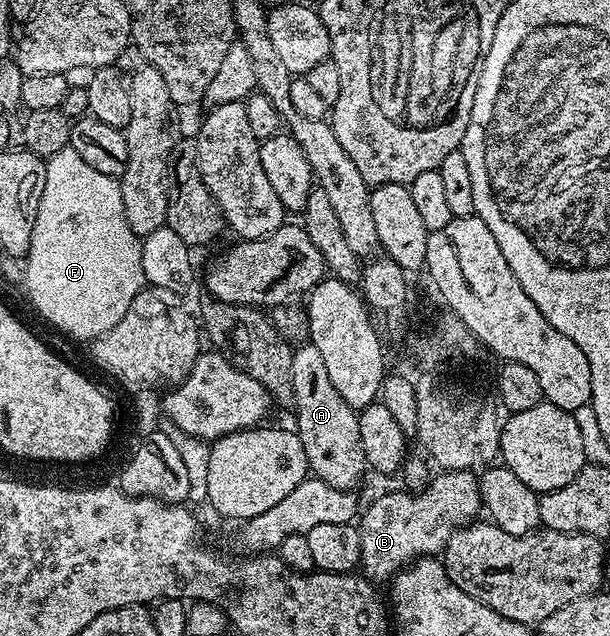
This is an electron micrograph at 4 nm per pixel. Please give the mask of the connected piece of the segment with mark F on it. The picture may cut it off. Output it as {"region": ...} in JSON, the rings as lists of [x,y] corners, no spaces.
{"region":[[[67,147],[57,154],[53,154],[46,160],[47,169],[45,170],[45,186],[41,194],[41,202],[37,210],[37,218],[33,226],[33,238],[29,242],[29,250],[25,257],[25,270],[22,283],[27,286],[27,296],[31,299],[31,304],[52,324],[55,328],[60,328],[63,332],[68,332],[71,336],[76,336],[79,340],[90,341],[92,337],[102,336],[103,333],[120,322],[122,316],[129,308],[129,304],[133,302],[133,298],[137,297],[139,291],[145,287],[144,276],[142,272],[141,256],[142,246],[140,237],[129,226],[129,222],[125,222],[125,214],[121,206],[121,186],[116,177],[109,174],[101,174],[97,170],[93,170],[93,166],[89,166],[81,159],[81,154],[77,154],[72,148]]]}

